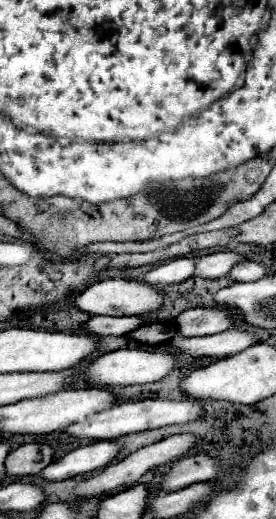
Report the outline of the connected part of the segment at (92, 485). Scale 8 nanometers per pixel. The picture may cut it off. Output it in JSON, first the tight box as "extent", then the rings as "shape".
{"extent":[76,434,198,500],"shape":[[[176,434],[176,436],[168,436],[160,442],[154,442],[150,446],[144,446],[136,452],[132,452],[130,456],[126,456],[124,460],[120,462],[114,462],[114,464],[108,464],[100,474],[96,474],[94,478],[90,480],[82,480],[78,486],[76,486],[76,496],[78,500],[88,500],[88,498],[94,498],[94,496],[100,496],[112,488],[118,488],[118,486],[132,486],[136,484],[150,468],[156,468],[156,466],[162,466],[162,464],[168,464],[168,462],[174,462],[174,460],[180,460],[182,456],[186,456],[194,444],[196,444],[198,436],[192,436],[192,434]]]}

